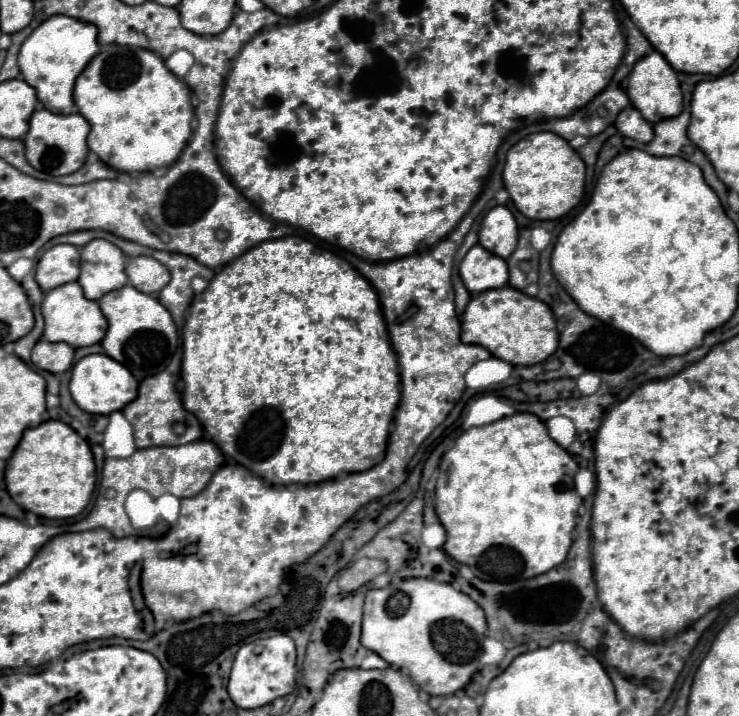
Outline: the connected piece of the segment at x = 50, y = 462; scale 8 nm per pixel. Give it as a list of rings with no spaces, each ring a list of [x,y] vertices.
[[[49,419],[49,421],[41,423],[39,427],[27,429],[23,433],[23,439],[17,445],[17,451],[7,461],[5,483],[7,483],[7,491],[9,491],[11,499],[25,511],[31,511],[45,519],[75,517],[87,507],[91,493],[95,489],[95,463],[93,463],[93,453],[89,449],[89,443],[83,437],[79,437],[77,431],[73,431],[63,421]]]

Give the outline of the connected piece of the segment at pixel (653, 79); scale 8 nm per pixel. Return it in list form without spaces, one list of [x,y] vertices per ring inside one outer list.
[[[651,51],[635,63],[635,67],[631,69],[629,79],[627,79],[627,95],[631,99],[631,105],[649,123],[659,123],[663,119],[671,119],[681,113],[683,95],[681,95],[681,87],[677,81],[677,73],[663,59],[663,55],[659,55],[659,51]]]

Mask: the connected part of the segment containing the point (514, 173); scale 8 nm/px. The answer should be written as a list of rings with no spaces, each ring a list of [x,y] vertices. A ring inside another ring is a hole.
[[[549,131],[531,133],[509,149],[503,169],[503,183],[515,207],[525,217],[535,221],[559,219],[577,207],[583,197],[585,163],[563,137]]]

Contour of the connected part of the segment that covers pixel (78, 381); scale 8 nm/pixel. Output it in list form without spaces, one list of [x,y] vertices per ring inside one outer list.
[[[87,355],[75,367],[69,383],[69,391],[73,401],[87,413],[93,415],[109,415],[113,411],[121,411],[131,399],[137,395],[137,379],[115,359],[107,355]]]

